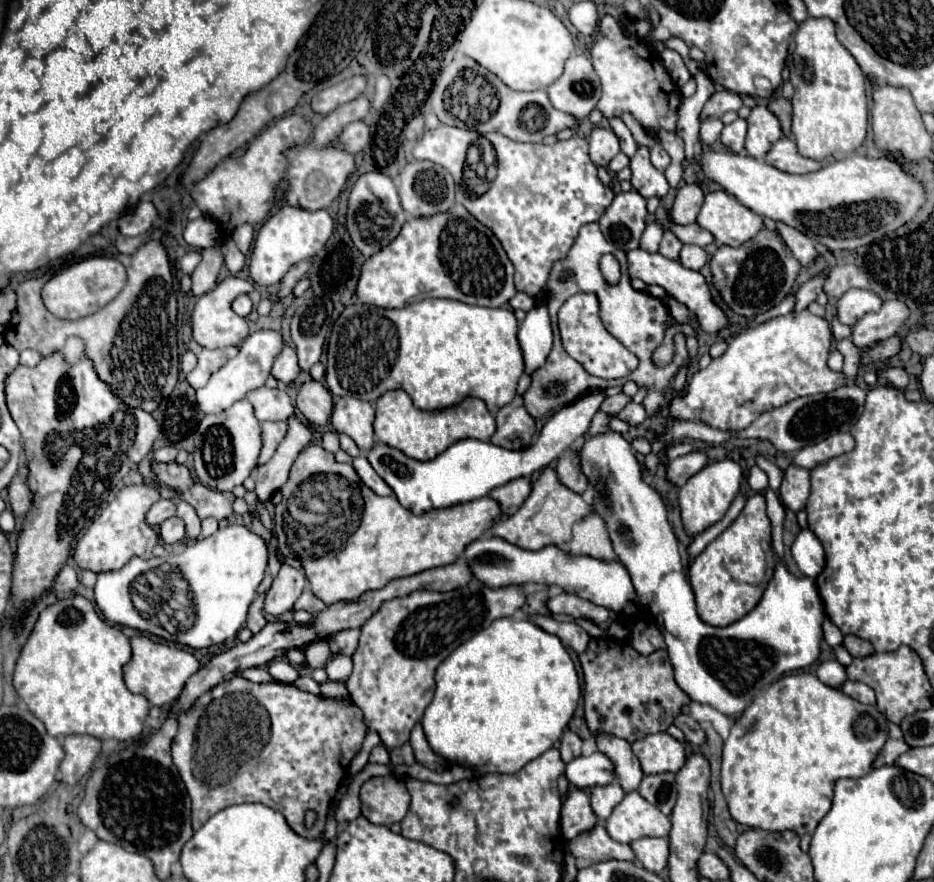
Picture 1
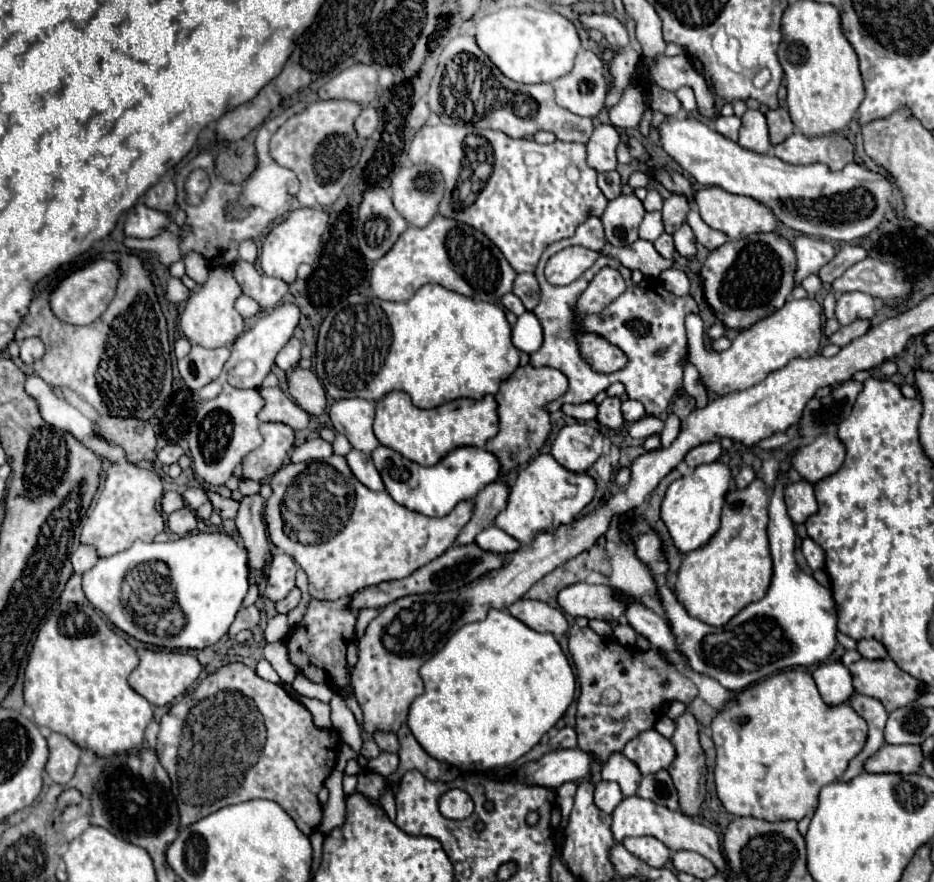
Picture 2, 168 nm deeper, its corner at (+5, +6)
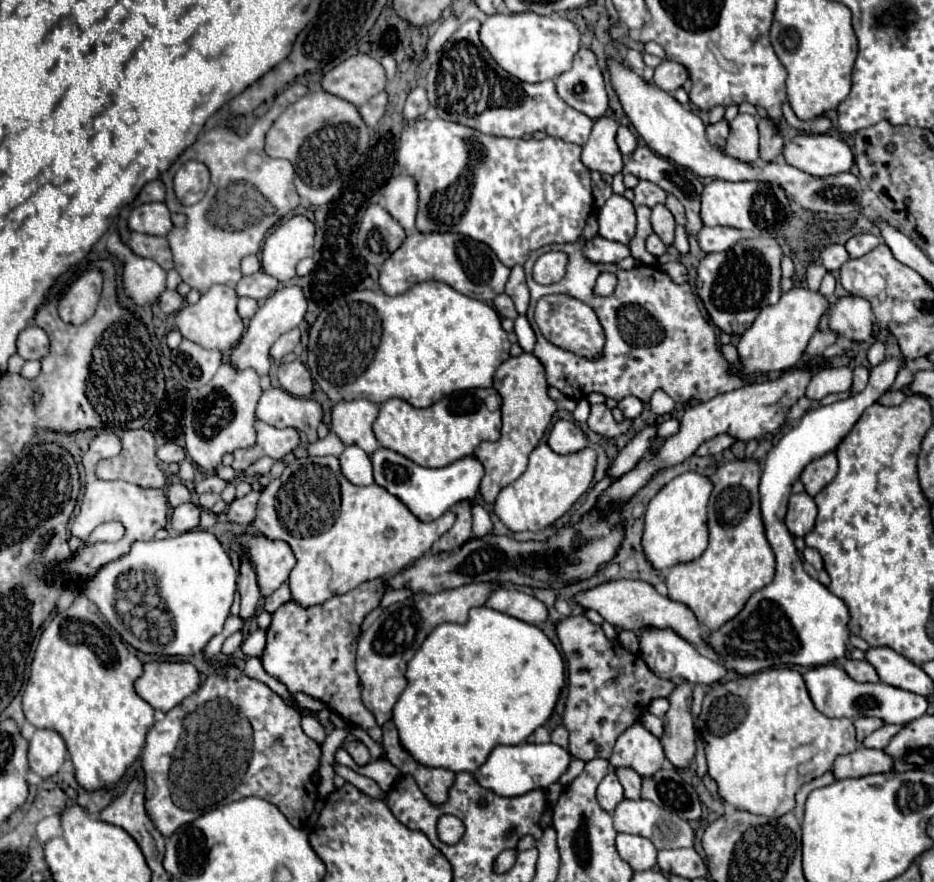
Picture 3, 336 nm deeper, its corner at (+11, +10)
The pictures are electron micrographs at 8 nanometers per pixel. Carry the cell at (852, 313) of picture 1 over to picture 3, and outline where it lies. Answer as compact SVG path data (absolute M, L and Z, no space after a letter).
M845 296L839 298L829 312L829 330L841 338L853 342L865 342L871 338L873 310L865 298Z

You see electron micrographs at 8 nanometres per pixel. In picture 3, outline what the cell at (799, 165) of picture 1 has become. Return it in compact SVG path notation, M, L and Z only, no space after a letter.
M797 134L785 144L783 156L791 166L811 176L841 174L853 166L853 150L829 134Z

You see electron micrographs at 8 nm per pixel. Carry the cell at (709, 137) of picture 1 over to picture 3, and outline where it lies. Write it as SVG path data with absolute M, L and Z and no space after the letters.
M665 60L661 66L655 68L655 76L653 76L655 84L661 86L667 92L675 92L677 88L683 86L683 82L687 80L687 70L671 60Z

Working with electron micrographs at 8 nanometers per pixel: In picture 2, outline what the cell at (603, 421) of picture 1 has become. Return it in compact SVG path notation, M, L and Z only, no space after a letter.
M571 424L559 430L551 454L569 472L583 474L601 456L603 434L589 424Z

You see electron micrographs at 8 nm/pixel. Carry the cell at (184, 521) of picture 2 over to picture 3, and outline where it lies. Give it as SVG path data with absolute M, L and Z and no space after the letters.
M187 502L187 504L181 504L173 510L173 516L171 516L171 526L177 530L177 532L191 532L199 526L199 506L193 504L193 502Z

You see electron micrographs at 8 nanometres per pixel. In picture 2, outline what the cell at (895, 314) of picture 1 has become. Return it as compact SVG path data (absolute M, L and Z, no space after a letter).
M855 320L847 326L841 326L829 340L837 346L847 346L849 342L853 342L855 338L867 334L867 330L871 328L871 320Z

